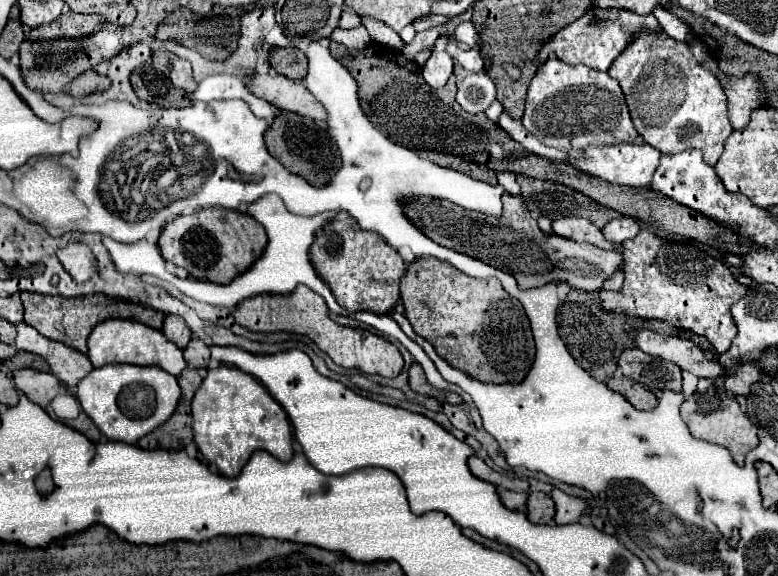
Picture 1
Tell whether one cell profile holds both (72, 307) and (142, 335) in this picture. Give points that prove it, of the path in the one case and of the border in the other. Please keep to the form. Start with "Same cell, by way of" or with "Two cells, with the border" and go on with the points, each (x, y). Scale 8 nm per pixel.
Two cells, with the border (88, 353), (89, 336), (94, 327), (99, 325), (99, 322), (103, 322), (103, 320), (131, 319), (161, 331)

